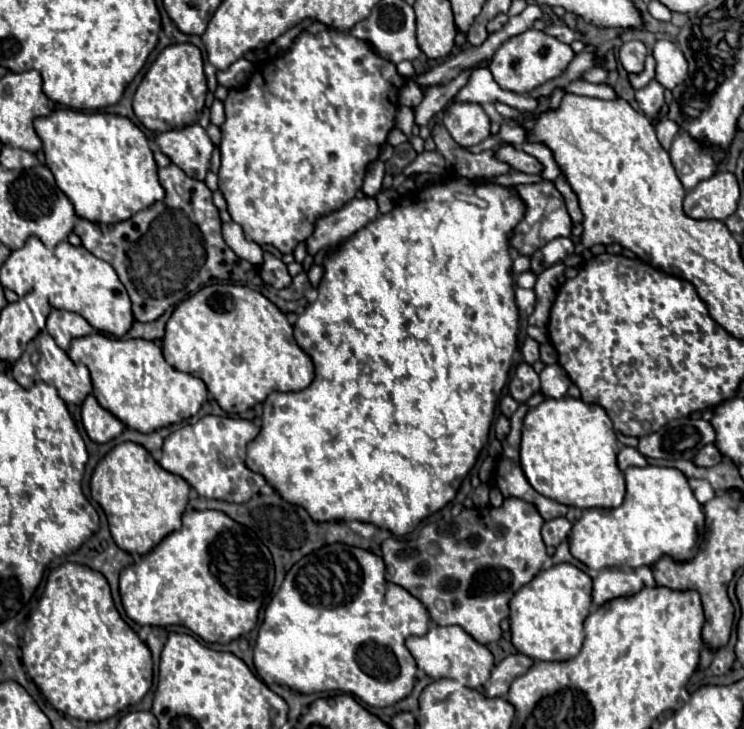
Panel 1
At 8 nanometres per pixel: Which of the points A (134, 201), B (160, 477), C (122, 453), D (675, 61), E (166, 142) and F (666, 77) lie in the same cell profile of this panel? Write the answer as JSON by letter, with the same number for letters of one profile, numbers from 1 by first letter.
{"A":1,"B":2,"C":2,"D":3,"E":4,"F":3}

